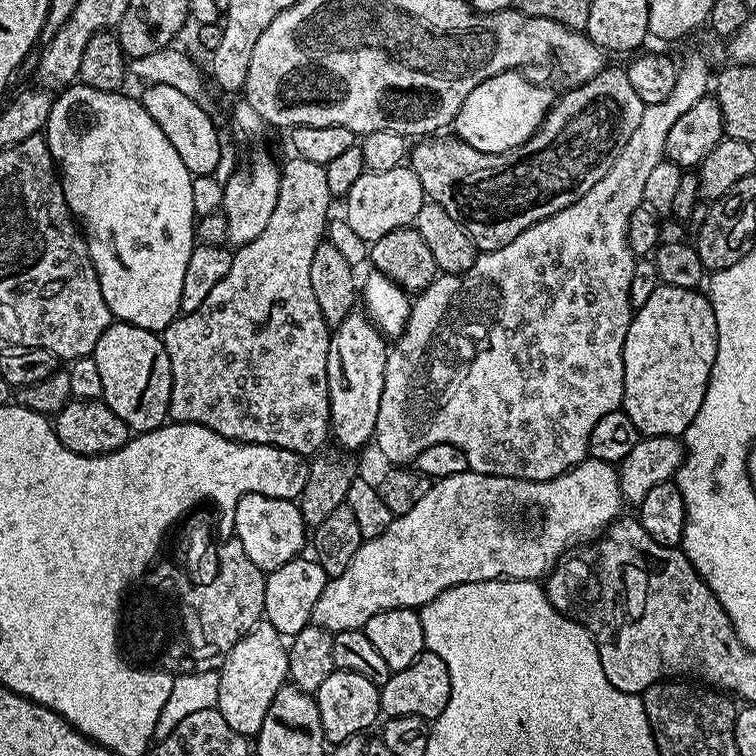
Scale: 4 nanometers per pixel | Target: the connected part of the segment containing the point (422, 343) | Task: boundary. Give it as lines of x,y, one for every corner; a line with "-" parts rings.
692,56
685,64
679,65
676,73
676,85
670,90
670,98
663,102
650,104
645,107
642,122
638,122
638,130
630,134
630,142
622,146
614,166
606,170
602,182
594,182
594,187
578,202
566,206
558,214
530,226
514,242
502,246
493,252
480,252
474,266
461,276
437,275
432,284
419,293
412,300
412,312
408,315
408,325
401,336
395,337
388,353
386,370
384,371
384,385
382,386
382,406
378,406
378,422
374,444
380,447
380,452
392,466
404,466
415,461
426,446
434,446
438,442
453,444
468,455
468,467
471,471
487,476
501,476
502,478
518,478
519,480
549,480
558,478
563,472
569,472
583,460
589,459
588,443
594,426
606,414
617,411
624,402
624,343
626,334
630,330
630,322
634,309
630,302
630,278
634,278
634,266
637,257
628,248
628,223
630,214
644,204
644,191
648,175
665,159
664,147
666,134
670,134
670,126
694,106
703,96
710,92
710,72
708,64
700,56

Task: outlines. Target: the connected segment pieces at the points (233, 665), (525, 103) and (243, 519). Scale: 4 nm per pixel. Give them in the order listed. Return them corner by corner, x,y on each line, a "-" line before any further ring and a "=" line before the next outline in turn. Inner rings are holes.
261,619
228,651
219,665
218,702
216,711
226,718
230,730
245,738
255,738
262,730
266,710
274,702
274,694
288,680
288,645
285,637
270,621
=
519,71
494,74
494,78
486,78
470,94
466,94
466,102
462,102
462,110
458,110
454,121
455,135
465,140
474,150
483,152
505,152
514,146
522,146
531,138
544,115
554,103
554,95
548,88
540,84
531,84
527,75
=
246,492
234,510
234,539
242,542
246,558
266,574
286,562
297,559
306,548
306,525
295,500
270,498
257,492

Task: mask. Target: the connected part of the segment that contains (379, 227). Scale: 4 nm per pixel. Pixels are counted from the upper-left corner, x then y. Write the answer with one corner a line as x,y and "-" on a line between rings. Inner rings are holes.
401,166
377,172
366,170
343,197
342,219
358,233
358,238
371,242
382,238
382,234
390,234
390,230
415,225
418,210
422,210
424,203
426,197
422,182
418,182
418,174
414,174
412,167

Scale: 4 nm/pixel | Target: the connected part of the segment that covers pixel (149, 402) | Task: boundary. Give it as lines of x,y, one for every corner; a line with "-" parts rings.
113,322
98,338
94,353
102,378
102,399
133,433
152,432
169,419
172,371
159,335
133,324

